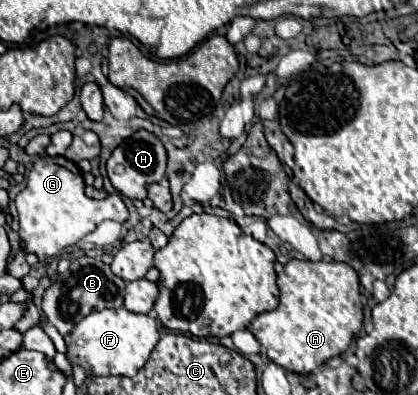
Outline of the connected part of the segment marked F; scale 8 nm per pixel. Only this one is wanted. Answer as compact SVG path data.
M127 308L93 312L87 318L83 318L69 336L65 336L69 362L83 366L89 376L121 374L131 378L145 366L157 342L159 342L157 320L149 314L129 312Z

